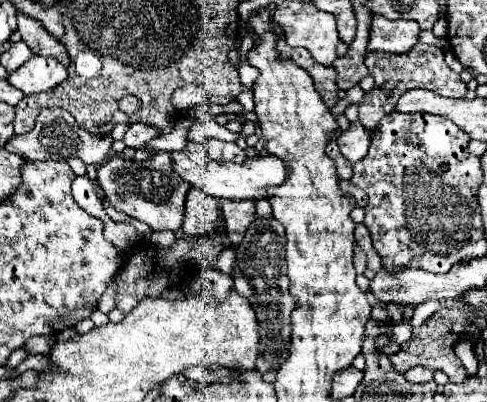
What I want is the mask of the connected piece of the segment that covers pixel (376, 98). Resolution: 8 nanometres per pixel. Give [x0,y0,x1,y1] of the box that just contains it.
[359,43,467,131]

